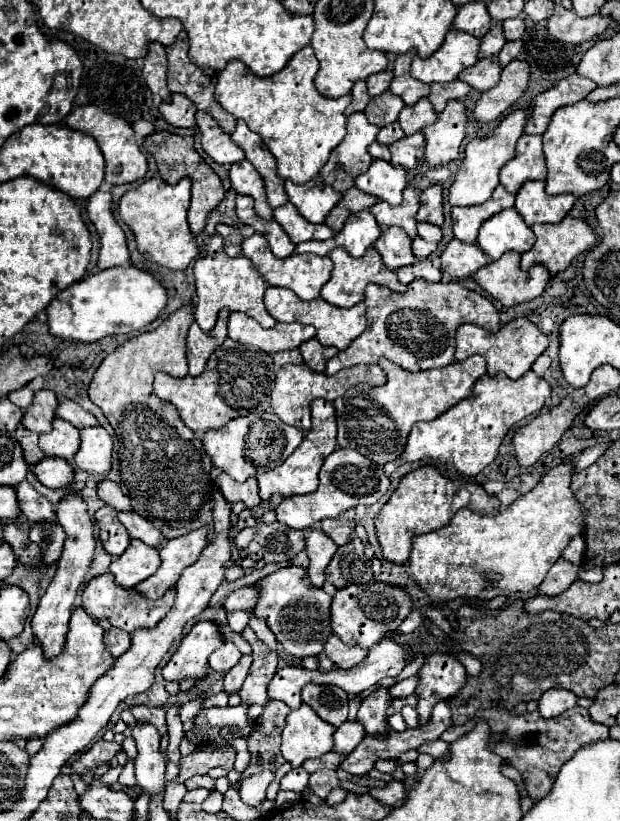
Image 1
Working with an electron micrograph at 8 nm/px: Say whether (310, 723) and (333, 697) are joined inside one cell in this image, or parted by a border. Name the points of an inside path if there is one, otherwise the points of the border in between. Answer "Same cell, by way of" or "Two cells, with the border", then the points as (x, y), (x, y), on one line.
Two cells, with the border (301, 702), (308, 704), (308, 707), (311, 707), (320, 719), (332, 724), (336, 729)

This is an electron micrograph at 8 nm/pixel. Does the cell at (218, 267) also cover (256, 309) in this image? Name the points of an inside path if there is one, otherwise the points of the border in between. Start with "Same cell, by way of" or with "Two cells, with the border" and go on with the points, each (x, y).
Same cell, by way of (238, 301), (258, 307)

